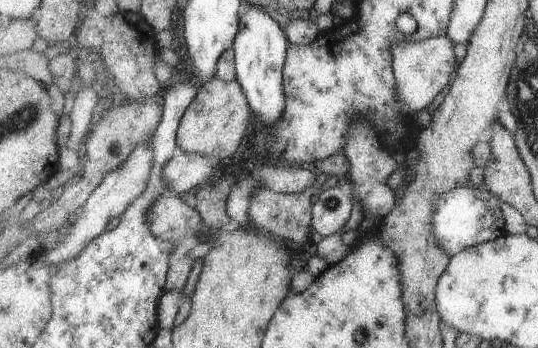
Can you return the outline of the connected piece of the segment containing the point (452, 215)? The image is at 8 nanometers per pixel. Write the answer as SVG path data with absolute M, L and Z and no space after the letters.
M484 184L460 185L444 193L437 201L435 210L435 233L441 247L451 256L466 247L482 244L506 233L506 220L502 212L502 201Z

